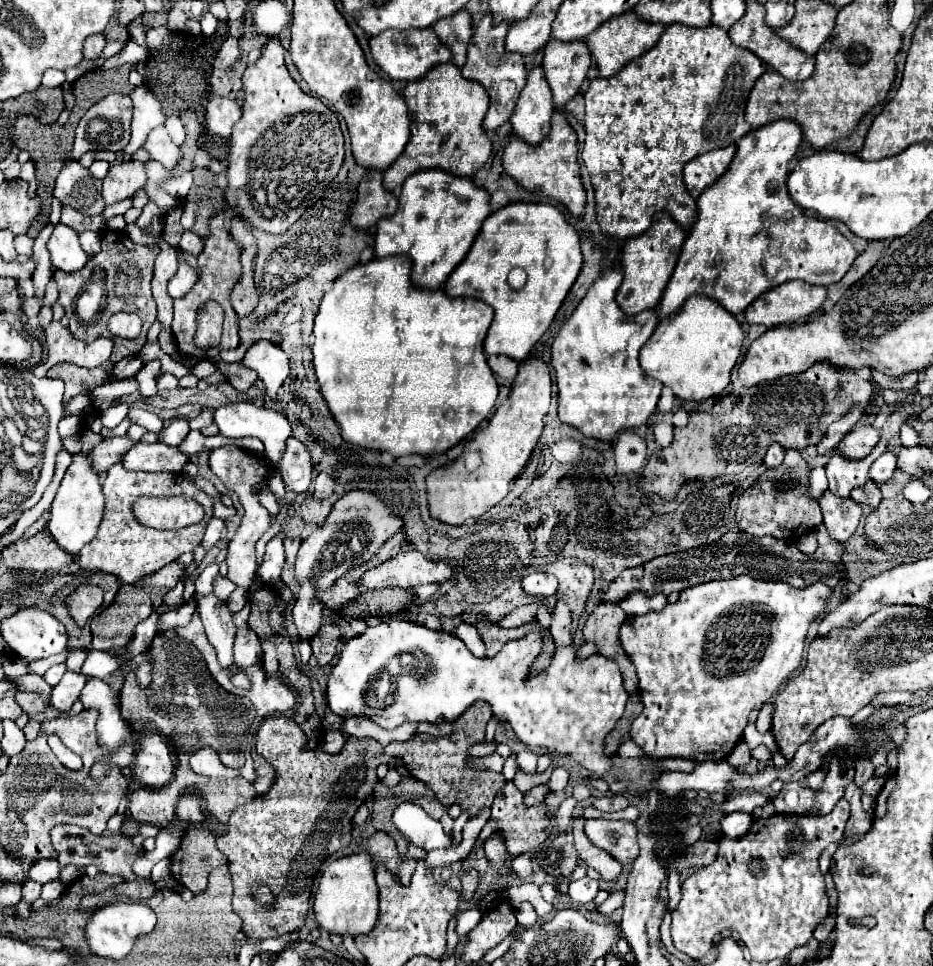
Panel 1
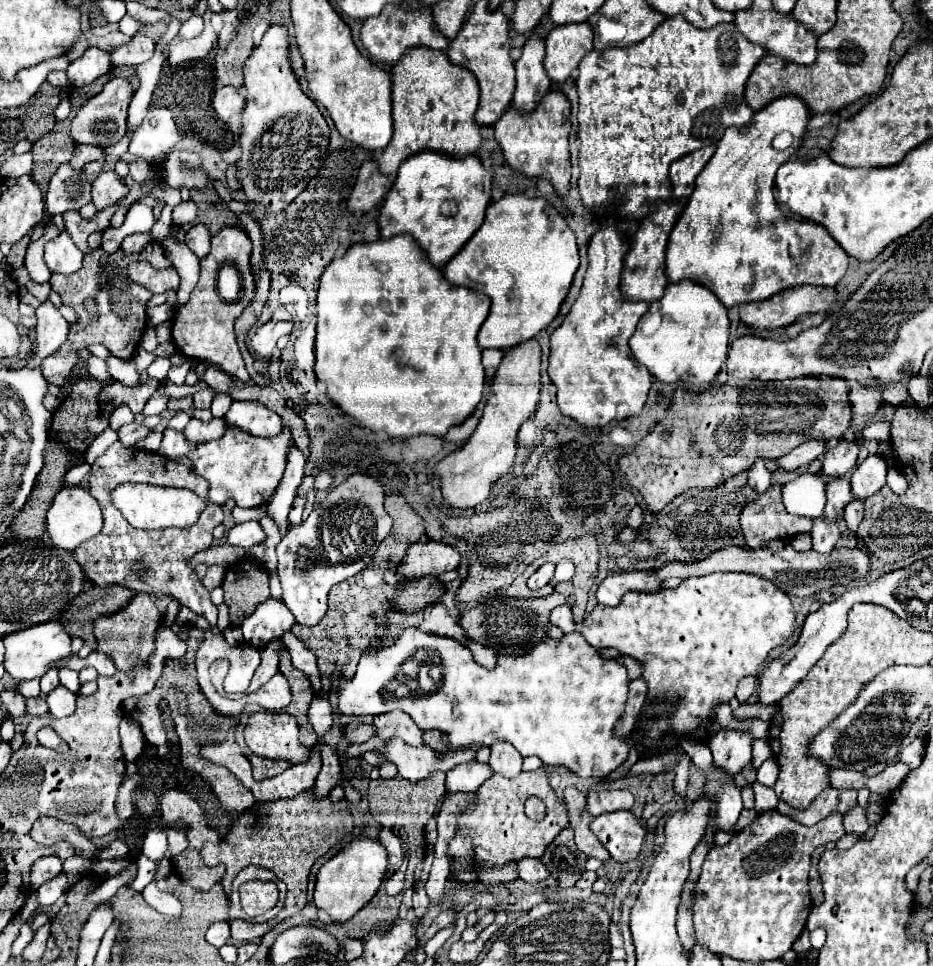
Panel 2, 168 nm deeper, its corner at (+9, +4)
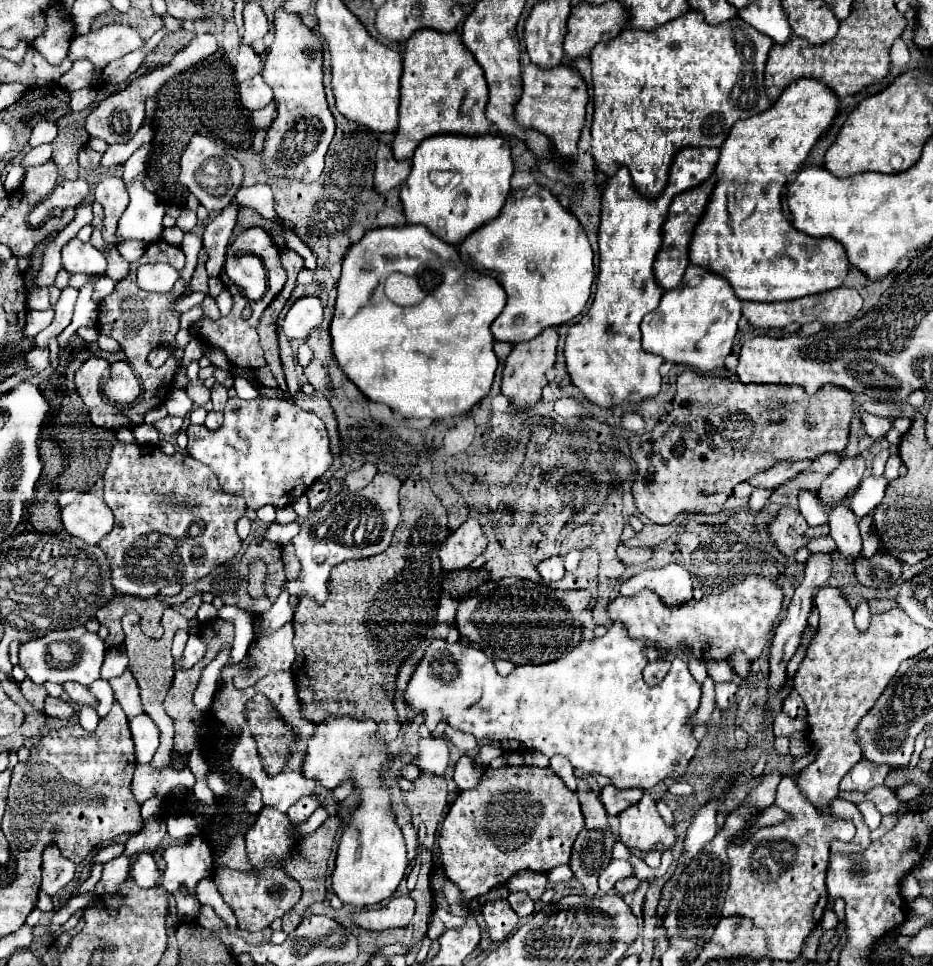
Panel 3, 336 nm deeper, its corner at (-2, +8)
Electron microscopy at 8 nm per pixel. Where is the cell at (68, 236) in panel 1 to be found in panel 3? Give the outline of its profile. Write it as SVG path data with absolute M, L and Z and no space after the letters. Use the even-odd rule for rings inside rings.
M70 239L62 247L62 267L68 273L88 273L88 275L90 273L104 273L106 259L90 243L82 243L80 239Z

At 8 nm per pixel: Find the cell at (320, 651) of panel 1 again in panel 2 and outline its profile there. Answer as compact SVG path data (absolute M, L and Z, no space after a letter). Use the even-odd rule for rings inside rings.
M389 495L385 499L385 511L393 519L393 529L379 545L373 561L361 573L353 575L343 583L337 583L329 591L329 609L316 626L307 627L296 623L292 628L293 635L317 657L317 667L321 673L321 689L319 689L321 697L329 697L333 689L331 681L333 677L343 675L349 681L349 677L353 677L355 673L361 655L371 649L373 641L383 639L387 627L387 613L395 611L393 601L397 589L405 583L403 577L397 577L395 565L403 561L409 543L417 543L425 537L423 519L413 511L413 507L405 501L405 497ZM349 625L355 625L355 629L345 629Z

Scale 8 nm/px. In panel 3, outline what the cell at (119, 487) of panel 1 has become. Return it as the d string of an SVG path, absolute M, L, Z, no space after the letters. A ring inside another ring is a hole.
M118 441L102 481L104 501L114 511L114 527L98 547L106 553L118 593L152 597L168 583L194 583L238 553L236 521L244 515L246 503L242 497L224 495L212 469L188 453L166 455L158 445ZM154 493L198 495L198 507L194 511L154 511Z

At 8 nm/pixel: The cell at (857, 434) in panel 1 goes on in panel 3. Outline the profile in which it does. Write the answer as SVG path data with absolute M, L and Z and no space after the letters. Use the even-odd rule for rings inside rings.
M862 455L842 457L840 465L828 475L828 479L824 479L824 483L818 491L820 497L828 505L838 505L840 501L846 499L848 491L852 491L860 485L864 469L866 469L866 461Z

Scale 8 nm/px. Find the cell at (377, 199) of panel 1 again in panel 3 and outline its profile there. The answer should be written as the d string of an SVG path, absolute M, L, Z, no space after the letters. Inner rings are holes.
M380 145L376 151L374 191L384 195L390 189L402 185L410 173L410 161L396 161L388 145Z

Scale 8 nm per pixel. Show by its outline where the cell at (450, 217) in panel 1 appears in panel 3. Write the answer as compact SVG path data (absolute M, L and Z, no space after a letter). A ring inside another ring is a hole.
M434 135L424 139L412 157L412 171L400 189L406 221L428 227L442 241L458 247L470 233L494 221L510 193L512 177L510 143L498 135ZM458 193L466 193L466 203L454 203Z

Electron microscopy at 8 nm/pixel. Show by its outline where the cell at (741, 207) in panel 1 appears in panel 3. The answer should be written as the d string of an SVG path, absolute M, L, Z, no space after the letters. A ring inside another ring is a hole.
M794 81L792 85L788 85L788 89L784 89L784 93L780 95L780 99L764 113L756 115L756 117L750 117L750 119L744 119L744 121L736 121L734 127L730 129L730 135L728 139L724 141L724 145L720 147L720 159L718 159L718 165L716 165L716 185L712 189L712 195L708 199L708 205L704 209L704 215L700 217L694 233L692 233L692 239L690 239L690 263L692 265L698 265L698 267L704 267L720 277L724 277L736 297L740 301L788 301L788 299L798 299L798 297L806 297L806 295L814 295L814 293L822 293L822 291L830 291L830 289L836 289L844 283L844 279L848 277L850 273L850 261L846 257L846 251L842 247L842 243L834 241L832 237L808 237L806 233L798 233L796 227L784 217L784 211L782 211L782 201L780 201L780 193L782 193L782 187L788 183L788 177L804 163L804 159L808 157L812 145L816 143L816 139L820 137L820 133L832 123L834 115L836 115L836 109L838 109L838 99L836 95L826 87L826 85L820 85L820 81Z

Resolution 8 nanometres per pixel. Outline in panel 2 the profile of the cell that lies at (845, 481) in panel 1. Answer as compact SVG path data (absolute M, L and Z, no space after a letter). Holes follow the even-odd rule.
M849 477L833 479L827 481L827 505L825 505L825 521L835 523L843 519L843 509L845 505L853 499L851 487L849 487Z

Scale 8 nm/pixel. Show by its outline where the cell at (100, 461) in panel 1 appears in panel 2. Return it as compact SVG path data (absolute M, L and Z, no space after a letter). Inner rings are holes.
M129 423L129 425L123 425L117 433L119 433L119 441L125 445L125 447L133 447L139 439L145 439L149 435L149 427L145 427L143 423Z

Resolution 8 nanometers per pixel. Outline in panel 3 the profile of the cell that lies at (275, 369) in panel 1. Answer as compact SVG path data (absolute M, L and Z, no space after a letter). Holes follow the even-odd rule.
M300 297L292 303L290 311L282 319L282 331L288 339L306 339L308 331L320 325L322 303L318 297Z

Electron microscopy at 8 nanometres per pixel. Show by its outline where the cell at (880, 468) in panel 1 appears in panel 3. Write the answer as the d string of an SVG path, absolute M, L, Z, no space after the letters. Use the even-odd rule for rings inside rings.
M876 475L864 477L860 487L856 489L856 493L850 499L850 509L858 517L864 517L864 515L872 513L876 509L876 505L884 499L886 485L888 485L888 479L884 475L880 475L880 477L876 477Z

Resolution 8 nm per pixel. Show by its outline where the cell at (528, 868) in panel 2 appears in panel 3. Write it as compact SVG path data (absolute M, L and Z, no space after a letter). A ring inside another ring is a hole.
M558 865L558 867L550 869L546 873L546 877L548 877L550 883L564 883L564 881L568 881L572 877L572 871L570 871L568 865Z

